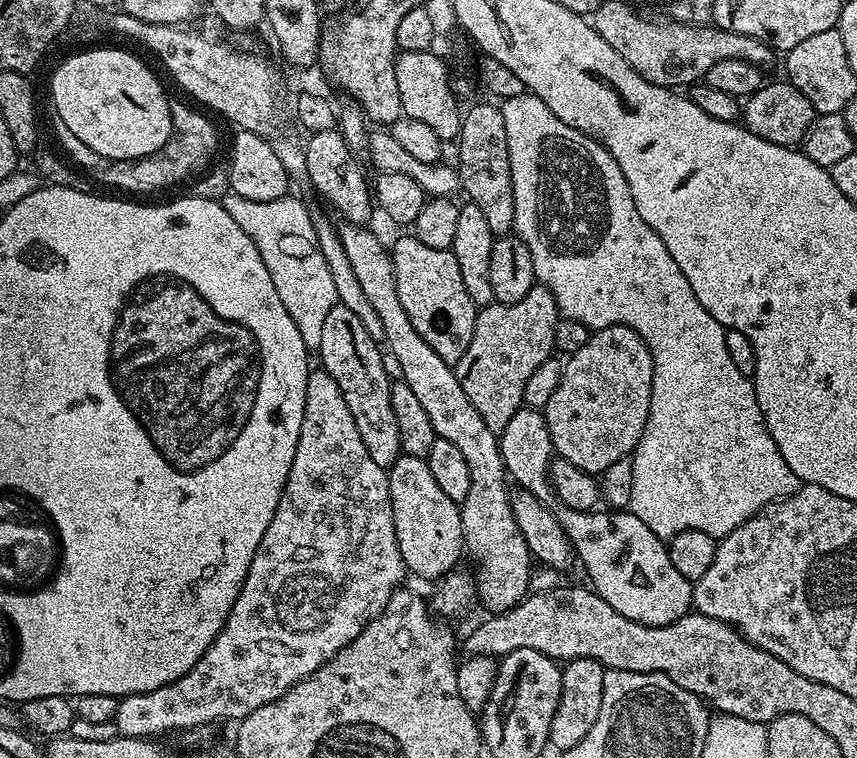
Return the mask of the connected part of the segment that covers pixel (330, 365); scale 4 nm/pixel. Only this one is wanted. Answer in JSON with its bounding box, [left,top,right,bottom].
[318,302,402,470]

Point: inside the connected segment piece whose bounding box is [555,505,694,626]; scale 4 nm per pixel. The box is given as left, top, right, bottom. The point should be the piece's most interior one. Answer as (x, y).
(627, 564)

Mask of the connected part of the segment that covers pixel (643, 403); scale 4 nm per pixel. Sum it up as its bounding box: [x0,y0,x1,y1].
[542,324,652,474]

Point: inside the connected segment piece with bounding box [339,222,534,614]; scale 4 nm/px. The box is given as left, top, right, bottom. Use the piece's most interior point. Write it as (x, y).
(504, 565)

